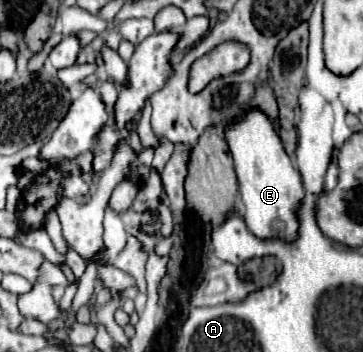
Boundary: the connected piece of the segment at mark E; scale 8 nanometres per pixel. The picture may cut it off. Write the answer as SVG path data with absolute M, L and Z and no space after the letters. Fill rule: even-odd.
M258 107L234 117L226 125L226 141L234 159L234 169L240 185L240 197L244 203L244 219L248 229L262 239L272 237L272 227L276 221L284 225L282 237L296 239L298 221L294 211L304 197L302 179L298 169L292 165L292 159L282 147L282 141L276 133L274 121Z

